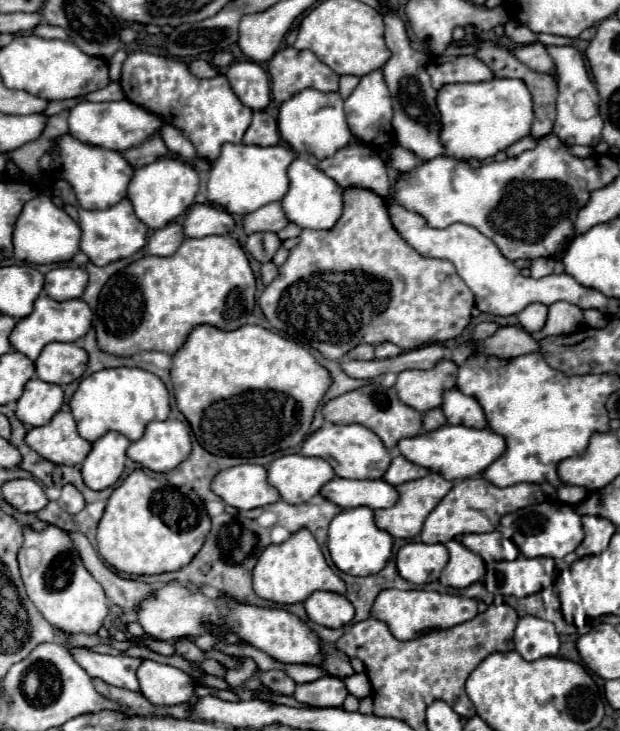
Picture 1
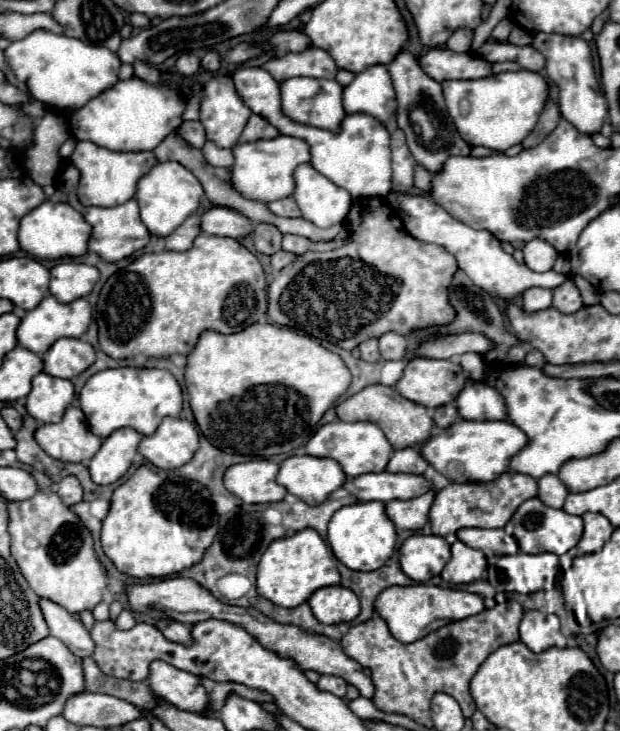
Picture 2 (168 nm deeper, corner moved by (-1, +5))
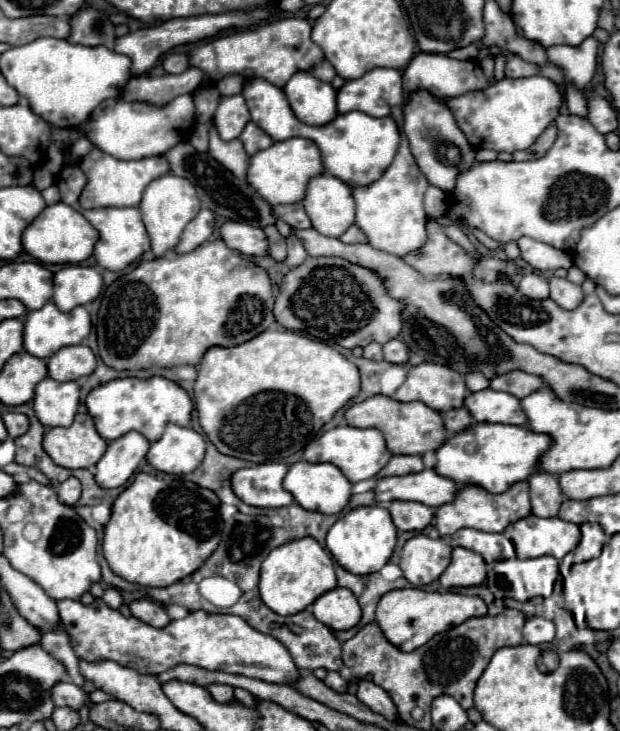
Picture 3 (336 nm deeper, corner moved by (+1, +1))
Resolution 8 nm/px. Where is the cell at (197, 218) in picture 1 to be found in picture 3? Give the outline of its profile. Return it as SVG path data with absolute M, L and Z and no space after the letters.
M225 221L221 225L221 239L227 247L249 257L267 255L267 235L261 227L243 225L241 221Z

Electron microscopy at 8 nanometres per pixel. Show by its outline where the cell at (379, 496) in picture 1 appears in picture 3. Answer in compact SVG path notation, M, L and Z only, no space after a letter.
M423 469L419 473L409 473L403 477L385 477L375 485L375 497L379 503L387 501L417 501L429 507L441 507L457 497L459 485L439 475L435 469Z

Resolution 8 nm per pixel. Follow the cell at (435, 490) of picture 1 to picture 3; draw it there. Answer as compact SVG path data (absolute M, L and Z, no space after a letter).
M391 501L389 513L395 527L401 531L423 531L433 519L431 507L413 501Z

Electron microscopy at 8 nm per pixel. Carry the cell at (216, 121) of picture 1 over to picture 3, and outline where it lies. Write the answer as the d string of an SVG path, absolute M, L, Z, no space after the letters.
M233 95L233 97L223 97L217 113L213 117L213 123L219 131L219 137L225 141L237 139L243 131L243 127L249 123L249 109L243 99L243 95Z

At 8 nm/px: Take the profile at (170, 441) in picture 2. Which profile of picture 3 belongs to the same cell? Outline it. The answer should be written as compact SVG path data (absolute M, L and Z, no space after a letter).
M169 423L163 437L147 453L147 461L163 473L185 475L195 471L205 457L205 439L191 427Z

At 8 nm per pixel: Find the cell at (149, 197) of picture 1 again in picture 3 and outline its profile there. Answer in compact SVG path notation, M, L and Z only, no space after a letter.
M165 175L147 185L139 209L143 213L145 229L151 237L151 249L153 249L155 257L161 257L167 251L175 249L185 225L199 213L201 203L195 193L195 187L187 179L177 177L177 175Z

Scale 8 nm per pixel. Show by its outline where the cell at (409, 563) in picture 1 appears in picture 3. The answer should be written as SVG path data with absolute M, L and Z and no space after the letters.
M415 535L411 537L411 541L407 541L401 549L401 561L399 567L403 569L403 575L409 583L413 585L427 585L435 579L439 579L439 575L447 569L449 561L451 561L451 545L443 543L441 539L429 539L427 535Z

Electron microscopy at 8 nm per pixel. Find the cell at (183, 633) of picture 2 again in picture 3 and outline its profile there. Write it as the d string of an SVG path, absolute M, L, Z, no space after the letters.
M135 599L135 601L131 601L129 609L131 609L133 617L137 617L153 627L163 627L171 621L159 603L149 601L149 599Z

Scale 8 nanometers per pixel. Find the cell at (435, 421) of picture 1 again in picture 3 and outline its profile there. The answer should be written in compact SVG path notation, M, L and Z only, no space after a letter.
M461 407L461 409L451 409L443 413L443 421L451 433L461 433L473 423L473 417L467 411L467 407Z

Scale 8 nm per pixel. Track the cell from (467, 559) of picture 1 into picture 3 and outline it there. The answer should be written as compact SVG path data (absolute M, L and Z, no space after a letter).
M455 547L453 559L439 581L443 587L471 587L481 585L486 575L486 564L481 555L465 547Z

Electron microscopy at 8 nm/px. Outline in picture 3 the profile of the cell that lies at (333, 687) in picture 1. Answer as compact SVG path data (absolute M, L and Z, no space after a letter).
M329 671L329 673L327 673L325 683L327 683L333 691L337 691L337 693L345 693L345 691L347 691L347 681L345 681L339 673L335 673L335 671Z

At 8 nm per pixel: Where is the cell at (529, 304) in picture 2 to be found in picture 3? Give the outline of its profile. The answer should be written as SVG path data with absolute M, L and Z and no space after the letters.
M523 273L519 279L519 291L531 299L547 299L549 297L547 279L537 273Z

